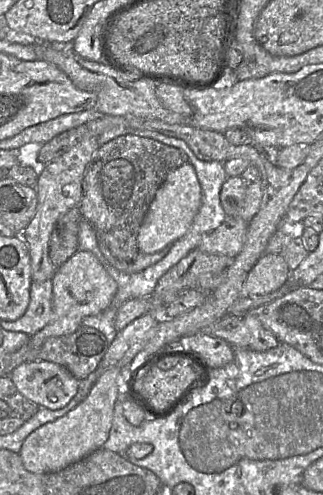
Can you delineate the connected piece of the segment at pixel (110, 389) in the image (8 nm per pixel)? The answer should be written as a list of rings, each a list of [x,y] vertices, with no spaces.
[[[138,363],[131,365],[128,371],[121,367],[107,370],[80,404],[64,416],[30,433],[19,452],[24,467],[37,474],[56,472],[103,448],[112,427],[115,403],[123,392],[126,396],[137,369]]]

